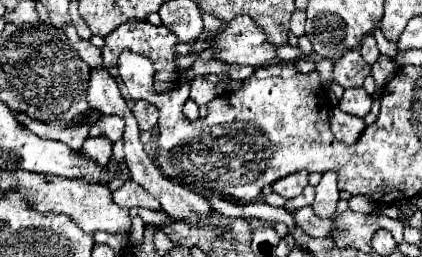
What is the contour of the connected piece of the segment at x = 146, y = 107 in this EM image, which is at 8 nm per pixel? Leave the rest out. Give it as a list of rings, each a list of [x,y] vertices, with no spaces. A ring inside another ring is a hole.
[[[124,94],[124,98],[126,98],[126,102],[128,102],[128,108],[130,108],[132,114],[136,116],[140,130],[152,130],[154,124],[158,122],[156,108],[154,108],[150,102],[146,102],[146,100],[136,100],[136,102],[134,102],[134,100],[130,100],[126,94]]]

